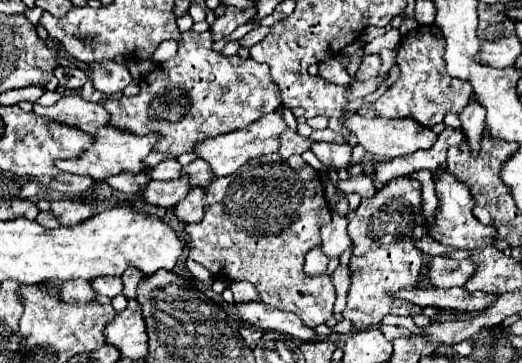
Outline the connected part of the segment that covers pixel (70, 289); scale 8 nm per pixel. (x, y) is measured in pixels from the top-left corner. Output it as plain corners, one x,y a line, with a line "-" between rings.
70,280
70,282
60,282
58,288
62,290
62,300
74,300
74,302
90,302
96,298
96,290
92,290
90,282
86,280

